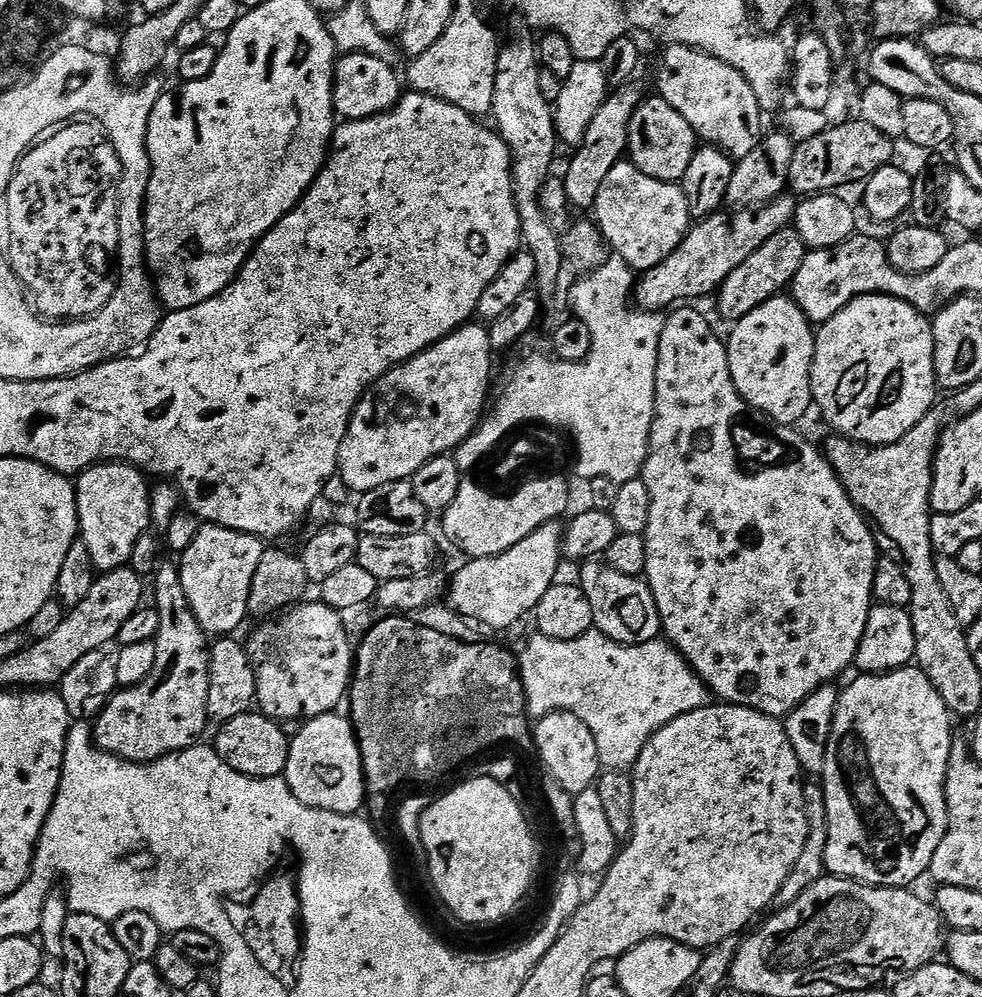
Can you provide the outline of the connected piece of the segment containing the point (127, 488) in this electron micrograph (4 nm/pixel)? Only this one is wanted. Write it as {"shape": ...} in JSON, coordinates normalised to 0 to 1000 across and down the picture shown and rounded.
{"shape":[[[107,463],[89,469],[76,478],[77,518],[81,522],[80,541],[85,542],[99,575],[114,574],[130,566],[141,540],[156,529],[153,481],[135,465]]]}

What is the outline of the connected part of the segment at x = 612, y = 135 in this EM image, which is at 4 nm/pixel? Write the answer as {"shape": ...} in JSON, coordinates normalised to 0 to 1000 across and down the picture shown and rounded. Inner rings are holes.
{"shape":[[[631,86],[616,100],[614,106],[605,114],[605,122],[597,128],[597,134],[591,144],[586,145],[582,161],[578,170],[572,174],[574,194],[579,206],[586,209],[606,210],[613,185],[617,183],[621,171],[636,159],[640,150],[640,131],[642,118],[646,118],[646,110],[654,99],[654,93],[645,86]]]}

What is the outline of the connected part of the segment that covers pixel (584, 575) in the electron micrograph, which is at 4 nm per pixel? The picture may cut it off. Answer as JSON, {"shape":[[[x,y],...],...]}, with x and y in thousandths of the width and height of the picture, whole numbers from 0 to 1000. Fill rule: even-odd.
{"shape":[[[599,564],[589,579],[591,591],[601,600],[601,612],[605,612],[606,633],[617,636],[630,646],[656,646],[659,642],[667,642],[673,637],[670,604],[666,604],[666,596],[660,583],[650,578],[629,576],[617,564]]]}

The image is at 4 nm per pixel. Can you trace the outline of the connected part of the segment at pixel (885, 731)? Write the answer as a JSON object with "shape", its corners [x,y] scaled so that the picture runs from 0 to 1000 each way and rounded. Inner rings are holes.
{"shape":[[[926,668],[924,670],[915,670],[909,674],[900,674],[896,678],[886,678],[876,676],[871,679],[873,682],[863,691],[862,689],[855,695],[855,703],[851,709],[849,716],[849,728],[845,736],[845,744],[841,748],[841,768],[839,769],[839,777],[837,785],[839,787],[839,795],[841,796],[841,816],[843,817],[843,840],[841,841],[841,865],[840,872],[848,879],[857,879],[860,883],[874,883],[877,887],[889,887],[891,891],[925,891],[936,881],[937,878],[944,876],[949,869],[951,861],[951,853],[955,853],[955,849],[959,845],[959,841],[965,831],[965,805],[963,804],[963,772],[967,764],[967,752],[969,751],[969,743],[971,735],[969,735],[969,725],[971,719],[966,714],[963,704],[959,704],[959,696],[955,696],[955,692],[951,692],[951,688],[947,684],[947,680],[943,680],[943,676],[936,668]]]}

